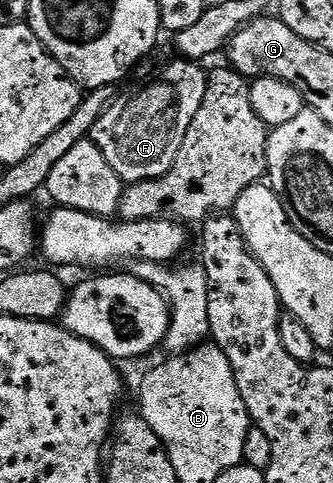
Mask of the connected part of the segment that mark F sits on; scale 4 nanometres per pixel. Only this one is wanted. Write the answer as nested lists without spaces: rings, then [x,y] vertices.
[[[176,56],[173,62],[168,62],[149,82],[128,90],[125,94],[117,93],[109,102],[102,116],[94,124],[91,139],[98,144],[102,156],[118,172],[118,176],[125,184],[145,182],[151,178],[160,178],[174,164],[186,136],[190,132],[190,124],[194,124],[194,116],[198,116],[198,108],[202,108],[202,100],[206,96],[208,74],[203,65],[183,56]]]

